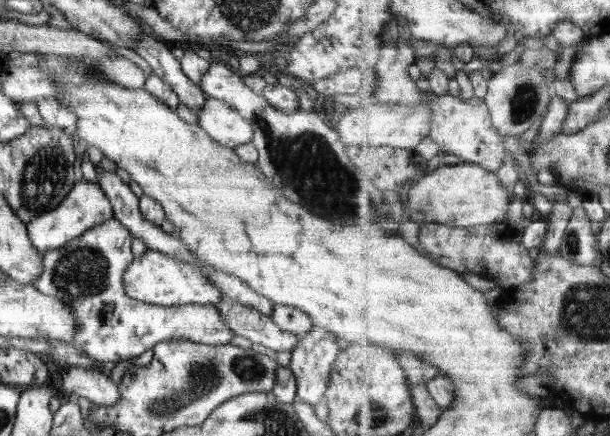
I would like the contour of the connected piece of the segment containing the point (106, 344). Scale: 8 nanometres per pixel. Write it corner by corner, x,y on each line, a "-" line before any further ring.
110,218
57,250
43,254
42,274
32,282
38,293
55,296
73,310
77,329
73,342
95,361
130,361
159,342
191,340
207,345
225,345
234,338
216,305
151,305
131,299
122,288
124,271
133,261
133,236
118,220

